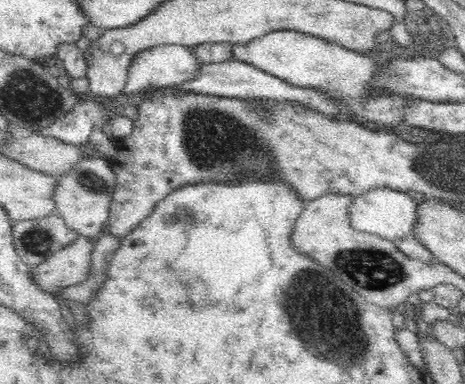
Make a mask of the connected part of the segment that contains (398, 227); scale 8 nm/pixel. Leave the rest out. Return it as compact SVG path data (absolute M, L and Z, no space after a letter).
M375 188L354 197L348 210L348 219L352 228L365 233L382 236L388 240L404 240L414 237L414 228L418 224L418 209L410 194L390 188Z

